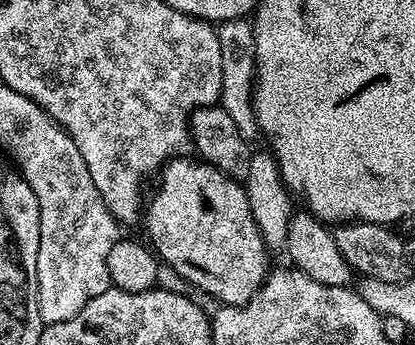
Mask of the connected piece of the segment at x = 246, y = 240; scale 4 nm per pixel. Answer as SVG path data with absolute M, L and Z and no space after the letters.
M175 156L161 167L162 179L158 182L158 191L148 198L148 205L144 210L147 234L145 237L155 255L165 265L167 262L169 269L177 274L183 283L191 282L196 289L219 298L217 301L223 306L242 306L262 287L268 273L268 247L252 216L245 185L220 172L209 162L186 157Z

